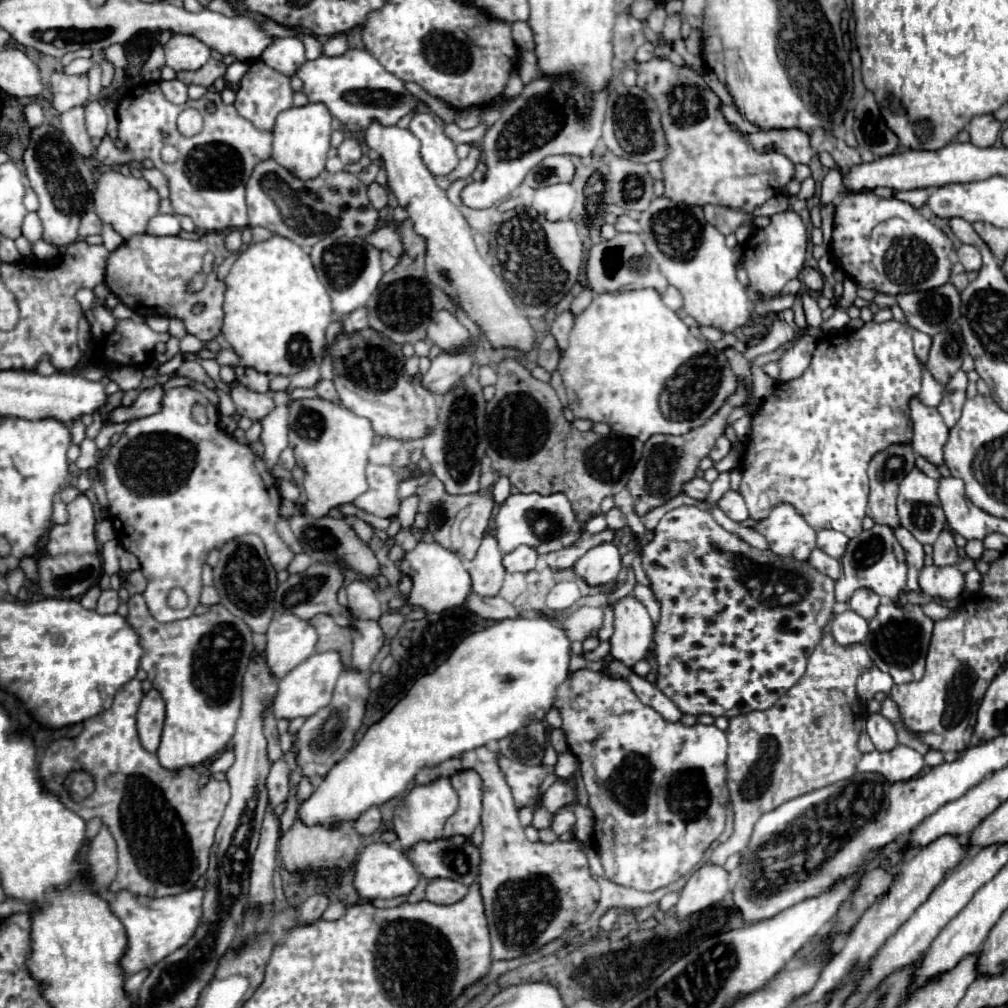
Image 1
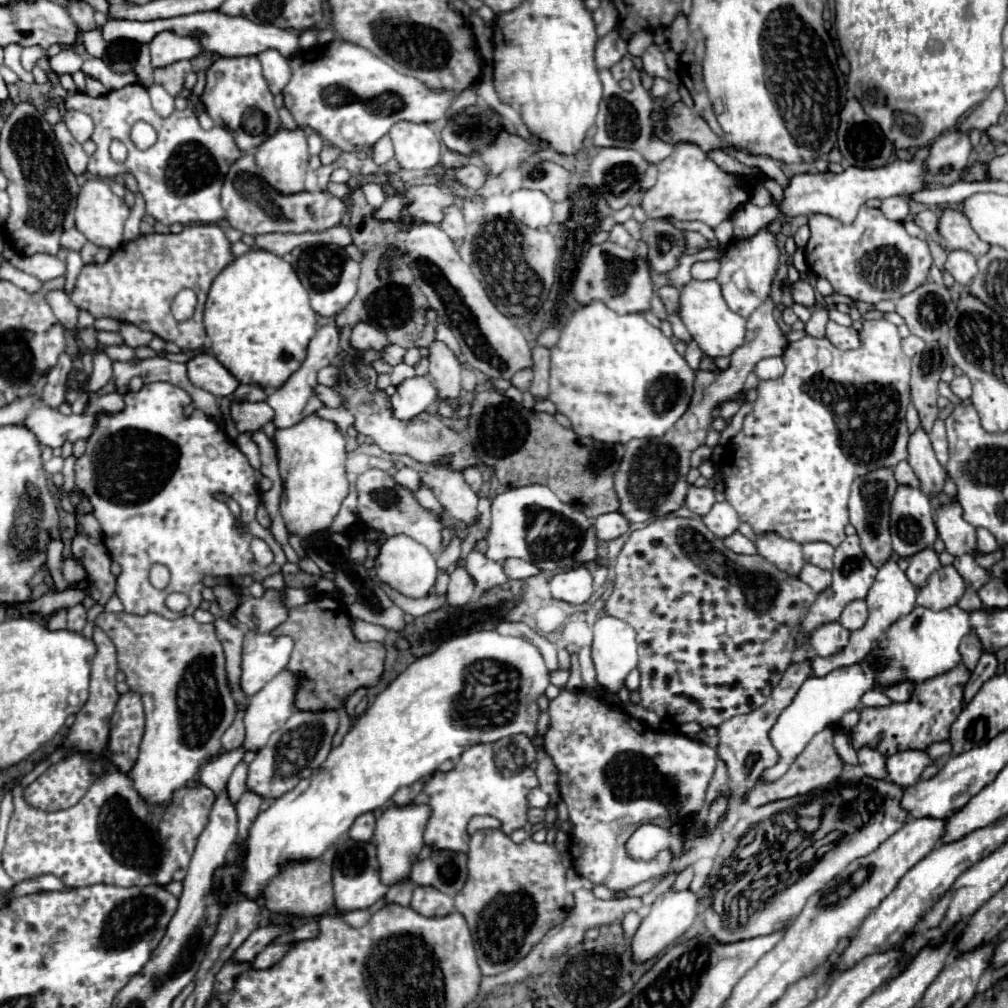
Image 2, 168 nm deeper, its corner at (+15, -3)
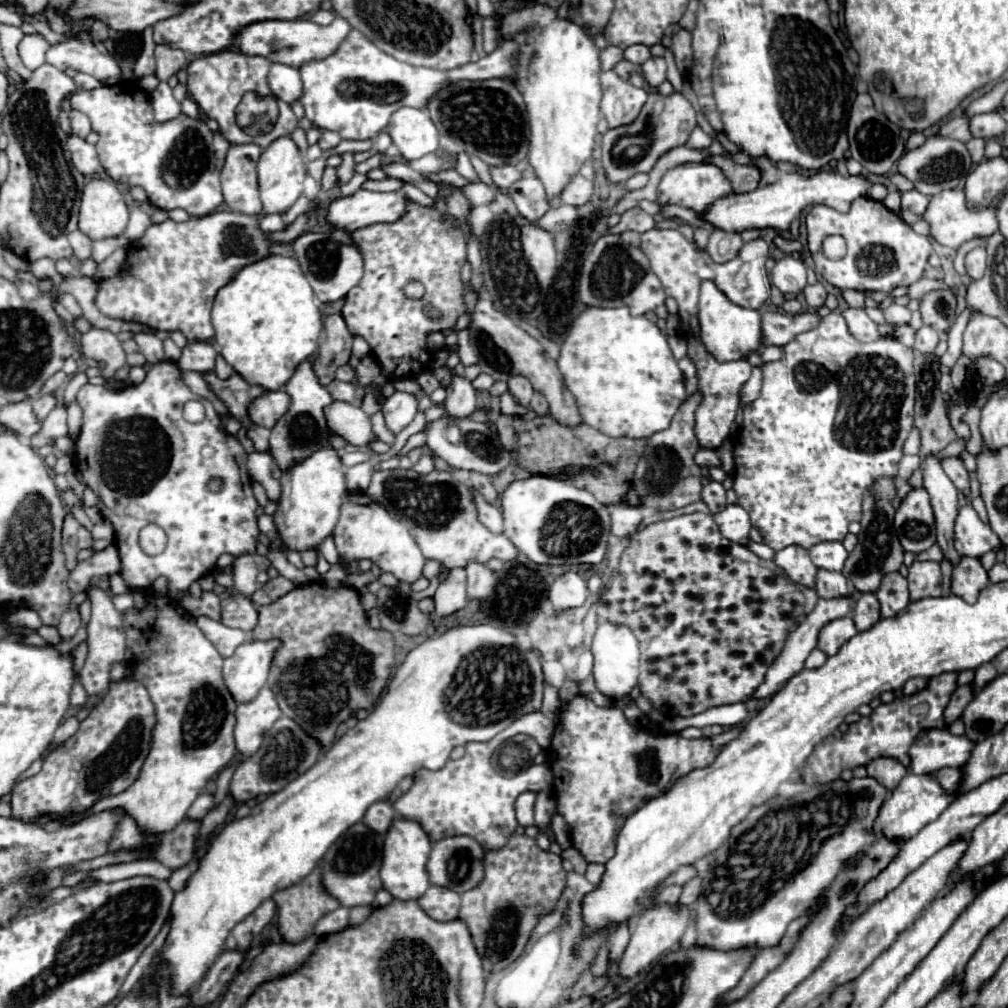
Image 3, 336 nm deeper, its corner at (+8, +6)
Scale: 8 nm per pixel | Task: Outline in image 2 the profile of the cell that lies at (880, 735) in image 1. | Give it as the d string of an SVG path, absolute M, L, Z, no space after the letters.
M860 747L858 749L858 761L860 761L860 767L862 771L868 775L868 777L876 777L876 779L884 779L886 777L886 759L880 751L876 751L874 747Z

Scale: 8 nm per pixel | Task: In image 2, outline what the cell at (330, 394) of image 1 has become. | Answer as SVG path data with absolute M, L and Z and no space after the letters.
M318 385L316 387L316 395L318 395L318 399L326 405L326 407L340 407L342 405L342 397L340 395L336 395L330 387L326 387L326 385Z

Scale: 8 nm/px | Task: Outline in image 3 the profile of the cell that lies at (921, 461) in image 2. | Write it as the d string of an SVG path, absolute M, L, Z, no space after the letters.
M935 456L925 458L921 462L921 468L923 468L923 486L931 498L931 506L937 520L937 544L943 556L951 562L951 566L957 566L961 560L961 556L953 548L953 528L959 512L957 488L947 478L947 474L943 474L941 462Z

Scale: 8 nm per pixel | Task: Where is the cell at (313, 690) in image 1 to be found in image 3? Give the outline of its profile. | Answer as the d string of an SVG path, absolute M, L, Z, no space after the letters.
M263 688L255 700L239 704L235 710L235 748L243 756L255 754L259 750L263 736L281 716L275 696L269 688Z

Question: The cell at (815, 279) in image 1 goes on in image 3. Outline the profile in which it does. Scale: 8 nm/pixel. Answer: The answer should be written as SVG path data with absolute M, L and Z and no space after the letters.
M813 284L813 286L807 286L805 290L805 300L807 300L807 304L811 306L811 308L821 308L823 304L825 304L825 298L827 298L827 290L825 290L825 286L823 284Z

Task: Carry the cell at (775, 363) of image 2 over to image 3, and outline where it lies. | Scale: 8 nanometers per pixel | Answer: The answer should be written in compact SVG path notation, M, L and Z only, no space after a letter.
M765 346L759 354L761 354L763 362L773 362L773 360L779 360L783 356L783 348L781 346Z

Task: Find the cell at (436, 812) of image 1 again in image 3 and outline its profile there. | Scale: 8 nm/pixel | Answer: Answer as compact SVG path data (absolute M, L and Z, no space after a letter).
M397 818L389 832L385 834L385 844L383 844L383 864L379 870L383 888L397 900L417 900L421 898L427 888L431 886L427 878L427 858L431 852L431 842L423 828L417 822Z

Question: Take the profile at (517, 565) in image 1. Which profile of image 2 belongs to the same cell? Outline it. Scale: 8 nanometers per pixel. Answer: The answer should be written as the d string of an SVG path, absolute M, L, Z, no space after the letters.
M472 549L466 557L466 569L472 575L472 579L476 581L476 585L484 591L492 589L492 587L500 587L508 581L508 575L504 571L502 563L492 563L492 559L488 559L484 553Z

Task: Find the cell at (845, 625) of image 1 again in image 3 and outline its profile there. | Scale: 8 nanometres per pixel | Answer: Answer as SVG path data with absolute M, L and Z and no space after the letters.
M849 616L837 618L837 620L829 622L827 626L823 626L823 630L819 634L817 648L823 650L827 656L837 654L839 646L849 642L849 638L853 638L855 634L857 634L857 628L855 628L855 624L853 624L853 620Z

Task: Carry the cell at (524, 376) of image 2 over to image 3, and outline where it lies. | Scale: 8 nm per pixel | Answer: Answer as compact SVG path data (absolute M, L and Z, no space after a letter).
M511 376L509 382L507 382L507 386L509 386L509 394L511 394L513 398L517 398L519 406L529 408L529 400L531 400L531 396L533 396L533 388L531 388L529 380L523 378L523 376Z

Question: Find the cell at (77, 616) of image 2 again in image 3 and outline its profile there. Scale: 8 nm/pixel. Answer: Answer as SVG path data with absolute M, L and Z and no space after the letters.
M75 608L67 610L67 612L61 616L61 622L59 622L59 626L57 626L57 630L59 630L59 636L63 638L63 642L71 640L71 638L75 636L75 632L79 630L79 626L81 626L79 612L77 612Z

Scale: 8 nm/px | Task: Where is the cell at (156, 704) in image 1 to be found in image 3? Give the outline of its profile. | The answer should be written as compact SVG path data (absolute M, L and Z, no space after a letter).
M133 678L111 682L107 694L91 710L91 714L81 722L77 734L73 734L61 748L53 750L45 758L39 774L15 784L11 792L11 818L27 822L27 824L39 824L39 818L49 814L55 820L61 820L65 816L89 812L93 804L103 796L121 794L139 778L139 770L151 748L151 730L155 728L155 724L157 724L155 706L141 682Z

